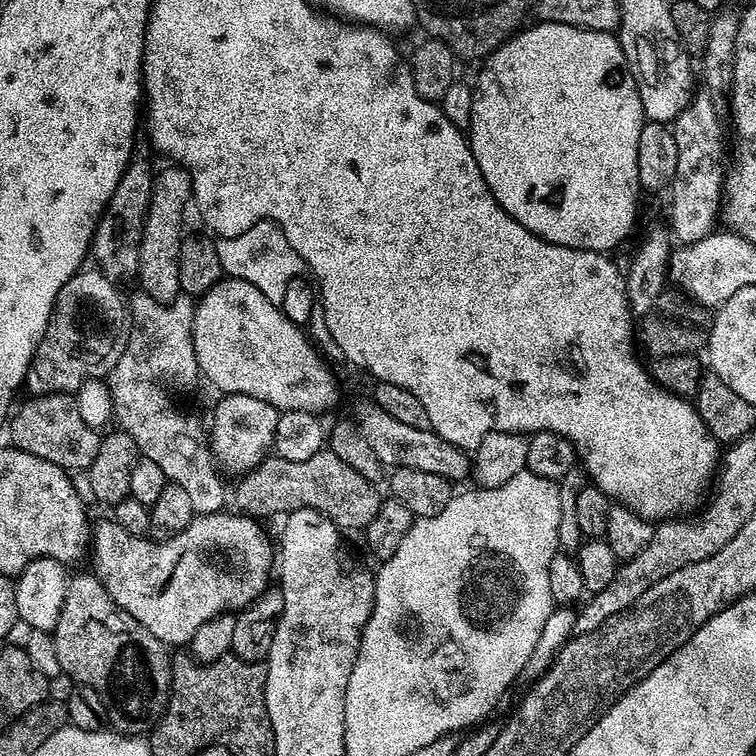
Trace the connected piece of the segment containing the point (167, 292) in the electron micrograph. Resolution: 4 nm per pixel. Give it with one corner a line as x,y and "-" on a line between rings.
170,164
167,167
162,171
159,169
153,175
151,200
144,220
142,242
139,244
139,270
136,275
141,291
159,304
170,304
181,295
178,266
184,240
182,220
186,206
192,200
192,176
189,172
180,165

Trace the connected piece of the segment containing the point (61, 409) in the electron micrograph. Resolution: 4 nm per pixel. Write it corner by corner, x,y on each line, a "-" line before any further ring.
55,392
35,396
28,398
28,401
18,408
10,420
11,447
26,450
26,454
34,454
38,458
46,458
46,462
54,462
54,466
65,470
87,470
91,466
98,455
102,436
82,418
75,395

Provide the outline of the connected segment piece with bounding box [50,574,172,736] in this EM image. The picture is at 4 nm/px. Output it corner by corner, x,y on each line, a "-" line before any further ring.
95,574
73,575
68,581
66,602
62,602
62,614
58,614
58,626
50,634
54,650
58,654
61,670
77,685
85,684
98,690
98,698
106,706
108,724
126,736
144,736
162,718
168,705
168,691
172,689
172,656
169,645
162,643
138,618
130,618
102,586

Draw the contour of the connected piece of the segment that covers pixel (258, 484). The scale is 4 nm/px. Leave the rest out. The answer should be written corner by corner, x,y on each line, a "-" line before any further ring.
327,448
301,462
269,455
237,480
236,502
245,515
265,518
274,514
285,516
302,508
316,509
345,531
360,532
367,528
371,519
378,514
382,499
373,481
363,478
362,474
351,469
342,458

